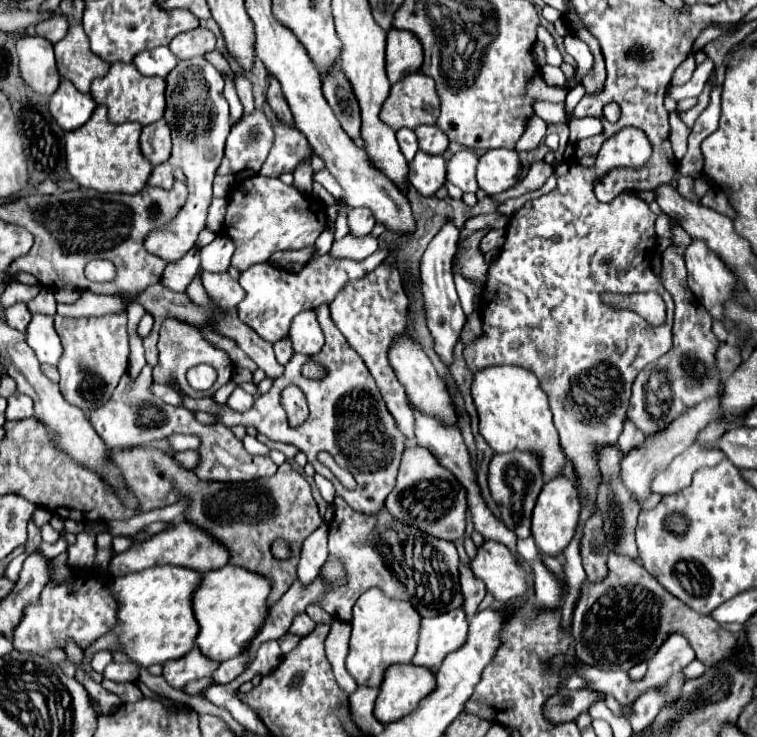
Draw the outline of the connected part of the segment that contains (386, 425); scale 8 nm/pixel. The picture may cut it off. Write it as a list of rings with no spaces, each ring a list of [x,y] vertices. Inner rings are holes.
[[[321,304],[319,308],[315,308],[315,312],[317,312],[317,320],[321,324],[321,330],[325,334],[323,350],[313,356],[313,360],[319,362],[327,370],[327,376],[323,376],[321,380],[305,378],[301,374],[301,368],[309,358],[303,356],[303,354],[293,354],[293,358],[285,366],[285,374],[273,382],[269,392],[259,394],[253,408],[249,408],[245,412],[231,410],[227,404],[221,406],[213,398],[189,398],[185,392],[181,392],[177,382],[173,382],[169,386],[181,396],[183,406],[191,412],[193,410],[203,410],[207,414],[213,414],[221,424],[225,424],[229,428],[235,426],[235,424],[255,426],[261,434],[265,434],[271,440],[289,442],[293,446],[297,446],[301,452],[305,452],[305,456],[307,456],[309,464],[313,464],[315,472],[325,476],[327,480],[331,480],[333,486],[335,486],[335,492],[349,506],[353,506],[353,510],[357,510],[365,516],[375,516],[385,506],[385,498],[395,486],[399,460],[401,460],[401,454],[405,450],[405,438],[401,438],[401,434],[397,434],[397,428],[393,426],[393,418],[387,412],[385,402],[383,402],[383,398],[381,398],[381,394],[375,386],[373,376],[369,374],[369,370],[365,366],[365,362],[349,346],[345,336],[339,332],[335,322],[331,320],[329,304]],[[287,384],[295,384],[297,388],[301,388],[301,392],[305,394],[305,398],[309,402],[309,418],[299,428],[291,428],[287,424],[285,410],[279,406],[281,390]],[[319,450],[329,452],[341,468],[347,466],[347,470],[357,480],[355,490],[343,488],[339,484],[339,480],[331,474],[331,470],[327,470],[321,462],[317,462],[315,454]]]

